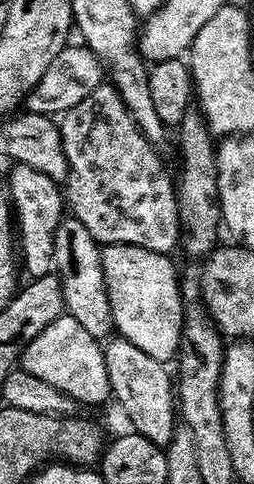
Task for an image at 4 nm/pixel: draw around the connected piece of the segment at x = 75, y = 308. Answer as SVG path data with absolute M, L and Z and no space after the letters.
M65 216L54 237L54 269L64 288L67 316L78 319L78 323L82 323L82 327L86 327L90 335L98 339L108 339L113 336L114 326L100 251L101 246L90 235L90 231L86 231L86 227L82 227L76 217Z

